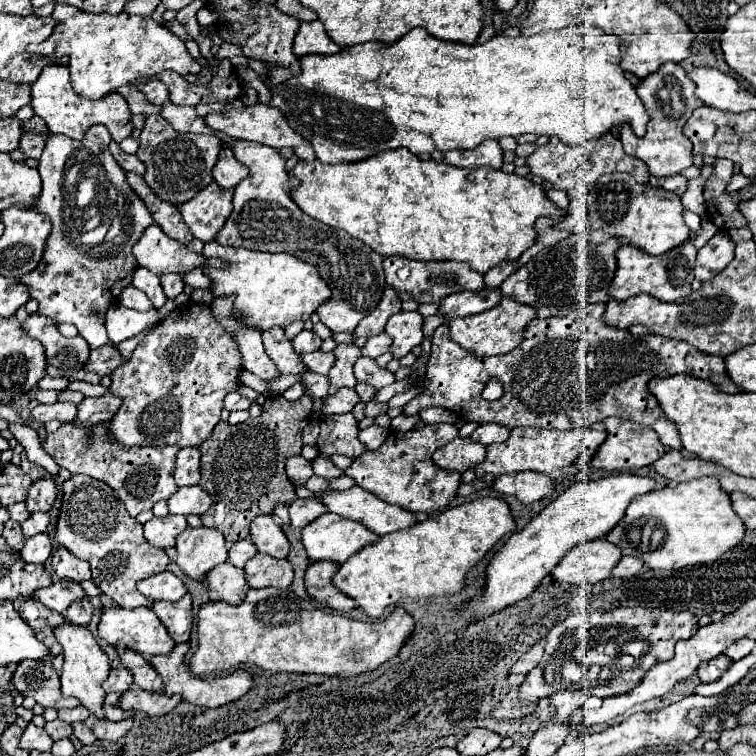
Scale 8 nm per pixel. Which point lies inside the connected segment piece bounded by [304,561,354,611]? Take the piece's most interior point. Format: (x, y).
(319, 575)

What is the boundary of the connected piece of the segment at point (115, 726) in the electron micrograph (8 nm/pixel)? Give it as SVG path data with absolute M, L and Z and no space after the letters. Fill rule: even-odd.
M90 715L84 723L94 731L94 735L96 735L98 739L116 741L116 739L124 737L124 735L130 731L130 727L132 727L134 721L132 721L132 719L124 719L124 721L114 723L114 721L106 721L106 719L98 719L96 715Z

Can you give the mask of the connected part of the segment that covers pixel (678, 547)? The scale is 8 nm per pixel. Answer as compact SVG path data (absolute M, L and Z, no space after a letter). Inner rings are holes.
M700 477L678 483L674 487L652 491L632 501L628 505L624 519L606 535L606 539L616 543L624 551L624 555L640 557L650 569L682 569L682 565L688 567L688 565L716 561L722 553L738 545L744 533L746 527L742 519L732 511L730 495L720 487L720 481L716 477Z

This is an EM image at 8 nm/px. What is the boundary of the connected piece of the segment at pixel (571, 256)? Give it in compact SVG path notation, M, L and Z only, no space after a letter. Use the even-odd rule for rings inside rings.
M574 235L566 241L550 249L542 249L532 261L528 261L522 269L512 273L502 285L502 293L520 303L532 305L538 311L540 319L558 315L564 317L570 311L582 309L590 303L608 303L610 293L608 287L612 283L616 271L616 249L620 243L616 239L608 239L606 243L574 243Z

